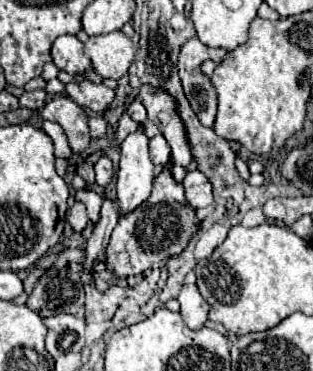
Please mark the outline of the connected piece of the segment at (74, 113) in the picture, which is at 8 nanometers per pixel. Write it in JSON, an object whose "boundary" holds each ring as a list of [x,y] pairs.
{"boundary":[[[69,96],[51,98],[45,104],[45,108],[41,110],[41,116],[43,116],[43,120],[57,122],[65,130],[73,154],[79,154],[79,152],[83,152],[89,146],[87,114]]]}

